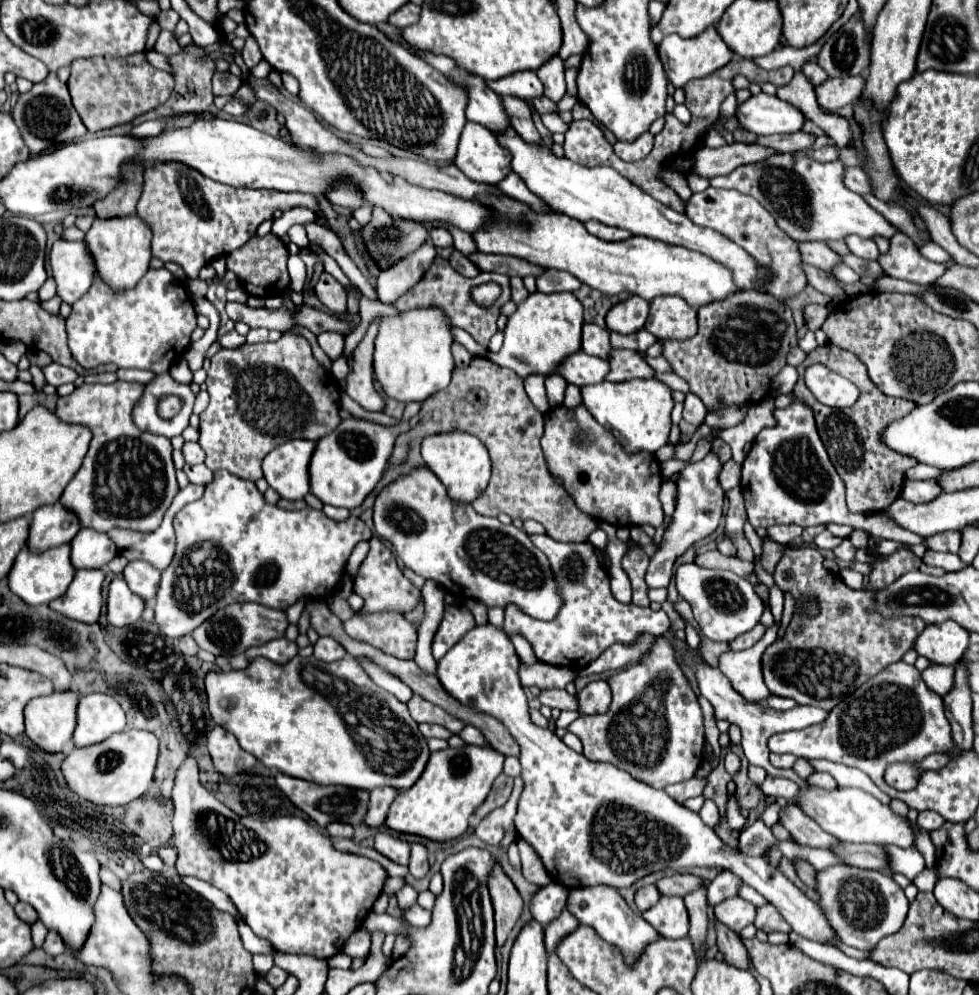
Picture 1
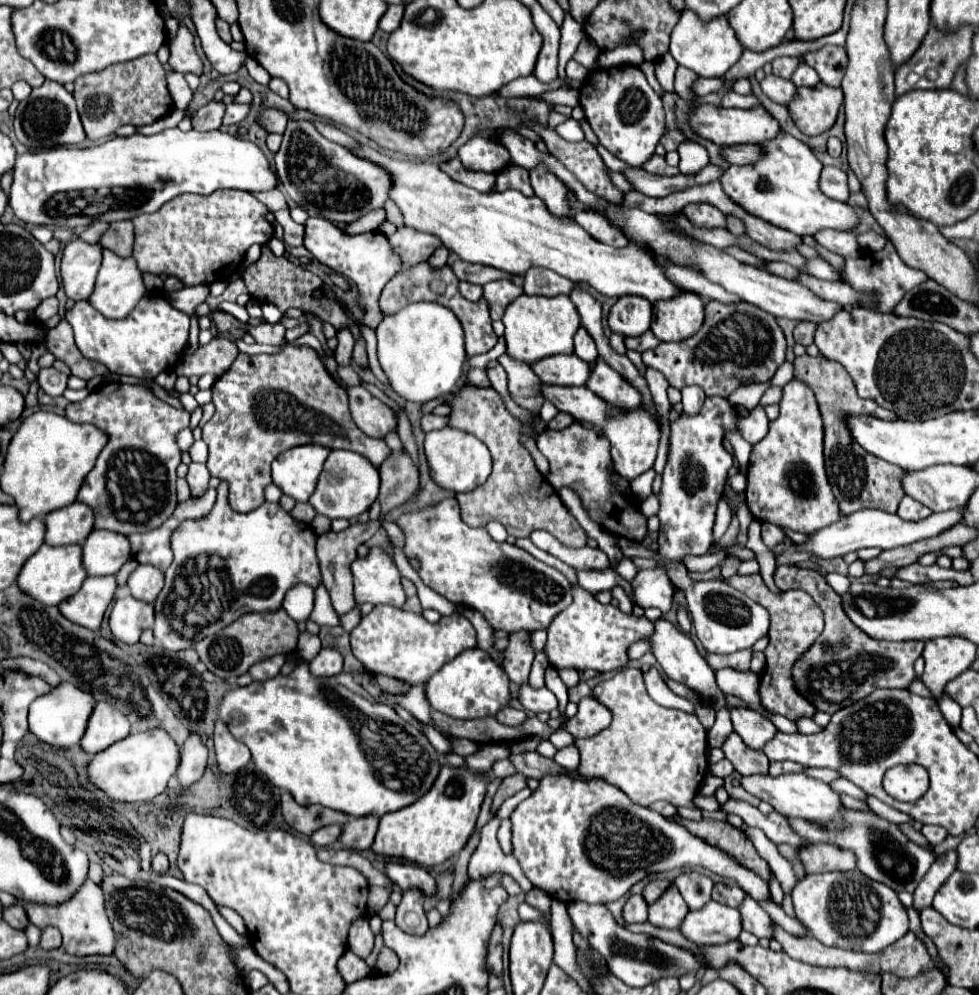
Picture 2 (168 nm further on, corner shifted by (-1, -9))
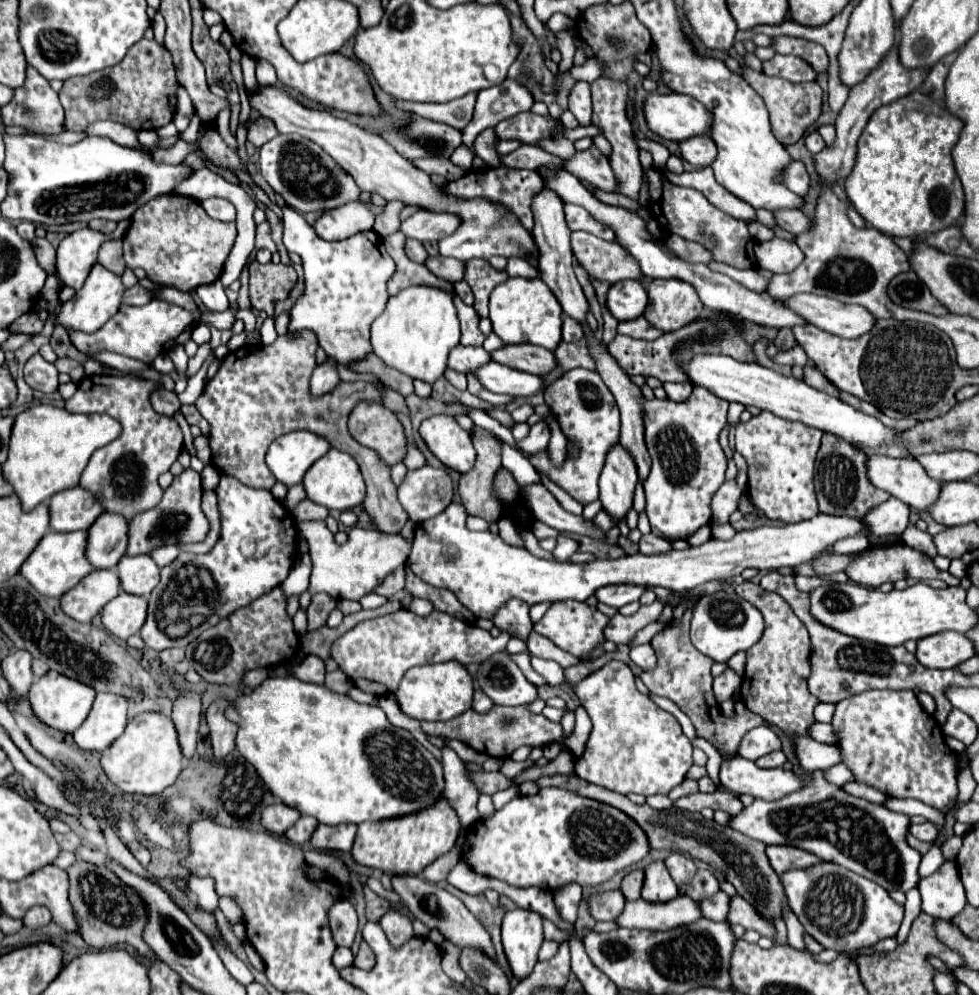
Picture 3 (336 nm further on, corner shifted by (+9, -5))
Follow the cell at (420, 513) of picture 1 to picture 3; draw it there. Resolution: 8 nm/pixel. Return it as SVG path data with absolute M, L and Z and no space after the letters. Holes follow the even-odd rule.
M451 503L443 513L417 525L417 537L409 555L413 573L427 585L449 589L457 595L475 617L493 619L499 607L509 599L521 599L529 607L543 601L585 601L599 587L605 585L643 585L643 587L665 587L675 593L685 593L695 589L705 581L731 579L741 575L743 569L781 569L797 567L809 563L811 559L823 555L837 541L865 535L869 537L869 527L855 517L847 515L825 515L819 513L813 519L785 525L785 527L757 527L751 531L739 531L729 541L709 539L699 547L685 551L669 551L659 555L627 555L623 559L597 559L593 563L557 563L531 555L527 549L507 545L499 535L493 533L471 533L465 525L467 513L461 503Z

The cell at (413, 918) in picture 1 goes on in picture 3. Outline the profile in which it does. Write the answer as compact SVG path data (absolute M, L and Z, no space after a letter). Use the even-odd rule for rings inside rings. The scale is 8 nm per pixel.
M389 909L381 917L379 925L383 927L383 931L387 933L389 941L395 947L403 945L403 941L407 941L407 939L413 937L413 921L411 921L411 917L405 915L405 913L401 913L401 911L397 911L397 909Z

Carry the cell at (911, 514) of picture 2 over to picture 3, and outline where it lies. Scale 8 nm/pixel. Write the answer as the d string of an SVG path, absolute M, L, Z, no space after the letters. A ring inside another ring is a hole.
M891 497L887 499L883 505L875 507L869 515L867 515L867 525L871 525L871 533L873 535L891 535L891 533L903 533L905 527L909 525L909 505L905 505L903 501Z

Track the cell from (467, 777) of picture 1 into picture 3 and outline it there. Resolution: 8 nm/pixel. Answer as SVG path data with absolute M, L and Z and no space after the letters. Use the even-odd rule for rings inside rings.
M441 795L433 805L419 809L415 813L359 825L351 855L359 865L367 865L371 869L381 869L397 875L401 873L419 875L429 863L451 851L459 837L459 831L461 831L459 817L451 803L447 801L447 797Z

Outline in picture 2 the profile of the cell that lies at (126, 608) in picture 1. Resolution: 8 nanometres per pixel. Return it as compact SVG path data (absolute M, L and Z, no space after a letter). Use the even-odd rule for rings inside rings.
M131 595L119 597L113 603L113 611L109 615L109 625L113 635L127 643L133 645L139 641L143 629L153 627L153 605L139 601Z

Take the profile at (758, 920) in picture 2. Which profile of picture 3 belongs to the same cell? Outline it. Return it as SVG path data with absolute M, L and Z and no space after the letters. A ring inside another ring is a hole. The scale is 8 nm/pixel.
M723 891L717 893L717 897L709 897L707 901L701 901L701 909L703 909L703 915L711 921L721 921L721 923L727 923L727 915L729 915L729 903L731 903L731 897Z

